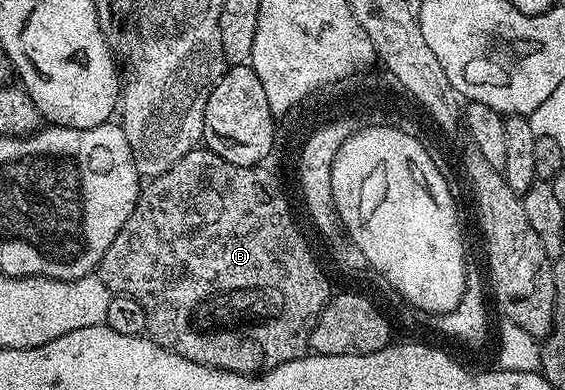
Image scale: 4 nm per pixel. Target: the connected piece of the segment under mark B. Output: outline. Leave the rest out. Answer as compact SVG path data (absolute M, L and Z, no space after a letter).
M196 146L192 152L185 154L165 174L154 177L151 184L142 189L133 206L133 214L125 218L125 226L117 230L117 238L109 245L109 250L101 258L97 275L101 282L113 294L137 298L141 310L145 310L147 332L150 339L170 352L181 354L198 364L210 368L220 368L230 372L258 374L270 372L285 362L293 362L308 351L307 339L315 320L333 295L333 290L323 284L323 276L319 276L319 268L311 264L311 256L307 256L307 248L299 244L299 236L295 236L295 228L291 228L291 220L287 220L287 208L283 208L283 200L279 200L279 192L275 192L275 184L271 184L271 176L263 176L263 172L249 172L249 166L237 166L233 162L225 162L216 152L206 146Z

